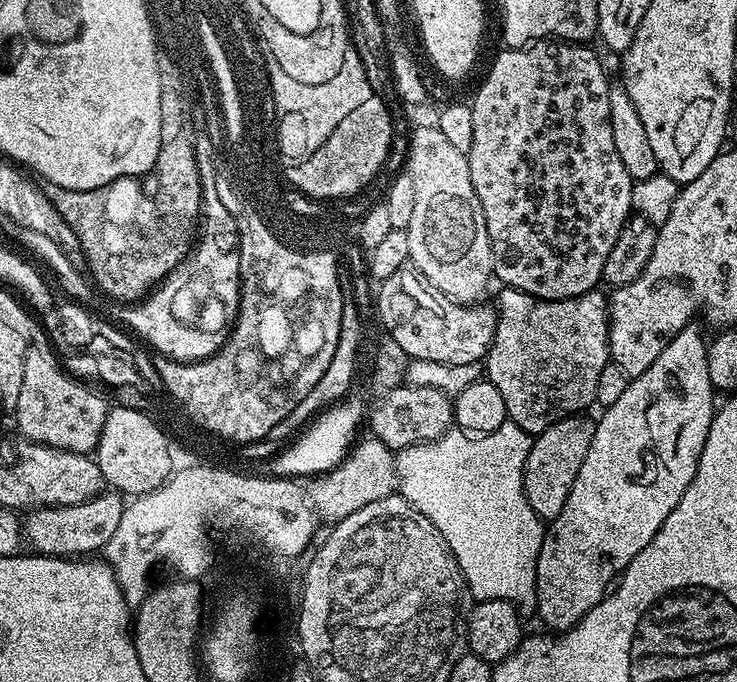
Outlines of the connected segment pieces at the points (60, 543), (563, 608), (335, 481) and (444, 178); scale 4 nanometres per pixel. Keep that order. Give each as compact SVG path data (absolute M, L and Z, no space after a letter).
M105 490L100 495L86 502L78 502L61 508L32 508L28 516L22 520L22 536L33 553L41 556L59 556L61 558L84 558L89 554L99 553L114 538L114 530L118 530L118 522L122 522L125 497L115 490Z
M696 322L678 330L678 334L674 334L674 338L668 343L666 350L662 350L662 354L658 354L658 358L654 358L650 370L646 370L641 376L631 377L625 392L618 398L618 402L614 402L614 406L605 408L599 413L601 416L600 420L595 421L596 429L592 435L590 450L586 450L586 458L582 458L582 466L578 466L578 474L570 486L570 494L566 498L562 510L547 525L542 550L538 550L535 611L540 612L541 622L548 627L545 629L556 634L566 632L574 627L591 608L598 606L598 602L608 595L614 581L623 573L625 566L647 546L650 538L654 538L654 534L658 534L662 522L666 522L666 518L670 518L670 510L674 510L674 506L678 506L678 502L682 502L682 494L686 494L686 486L690 486L690 482L698 470L698 462L702 458L702 446L706 446L706 438L710 434L714 415L711 406L711 396L714 389L708 365L708 340L706 335L704 336L703 330L705 331Z
M374 435L357 439L349 448L348 455L340 464L328 472L314 475L307 481L307 499L316 516L321 521L345 520L354 510L362 510L370 502L378 502L382 498L393 495L398 488L398 465L393 449L386 447Z
M428 122L411 129L406 166L414 187L413 215L405 229L411 265L456 303L481 301L494 276L493 252L482 204L470 179L467 155L455 149L439 127Z

